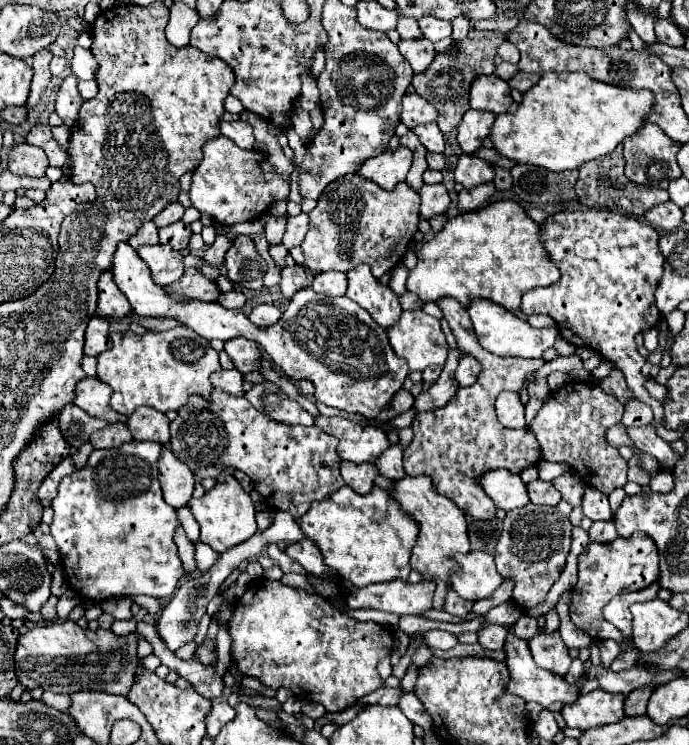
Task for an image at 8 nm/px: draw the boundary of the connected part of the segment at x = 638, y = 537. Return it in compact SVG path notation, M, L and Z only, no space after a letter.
M632 534L632 538L616 538L608 544L590 542L586 552L578 558L578 584L572 588L572 602L570 602L570 620L576 628L584 630L596 640L616 640L624 646L628 640L616 630L612 624L606 624L602 616L602 608L618 594L642 590L656 582L660 574L658 566L658 550L656 544L646 534Z

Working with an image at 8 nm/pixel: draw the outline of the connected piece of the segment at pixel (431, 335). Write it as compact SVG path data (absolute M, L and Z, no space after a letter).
M422 310L402 312L400 320L388 330L390 346L406 358L410 370L424 370L428 366L444 366L448 358L448 344L440 328L440 320Z

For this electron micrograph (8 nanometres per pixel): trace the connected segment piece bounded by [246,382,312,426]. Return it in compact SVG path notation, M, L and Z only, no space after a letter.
M264 382L264 384L254 384L254 388L250 392L246 392L246 400L260 410L262 414L266 414L268 418L282 422L282 424L302 424L302 426L310 426L312 424L312 416L292 398L288 398L280 386L272 384L272 382Z

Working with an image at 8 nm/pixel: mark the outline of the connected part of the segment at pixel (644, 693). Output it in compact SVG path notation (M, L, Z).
M642 686L642 688L636 688L632 690L628 696L626 696L626 714L628 716L636 716L636 714L646 714L646 706L648 706L648 698L652 694L652 686Z

